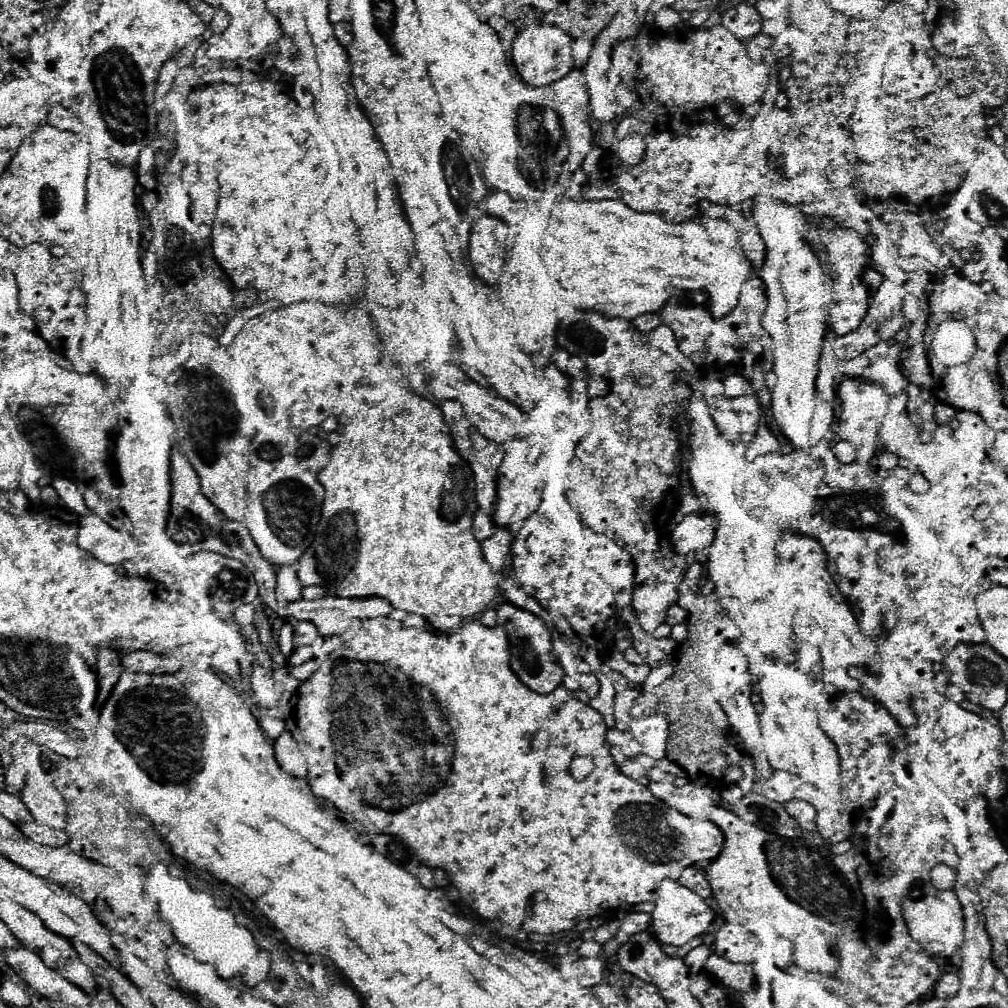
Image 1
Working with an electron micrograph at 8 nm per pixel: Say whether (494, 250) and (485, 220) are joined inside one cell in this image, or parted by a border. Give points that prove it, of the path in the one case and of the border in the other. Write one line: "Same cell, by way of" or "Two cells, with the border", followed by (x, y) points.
Same cell, by way of (490, 250)

